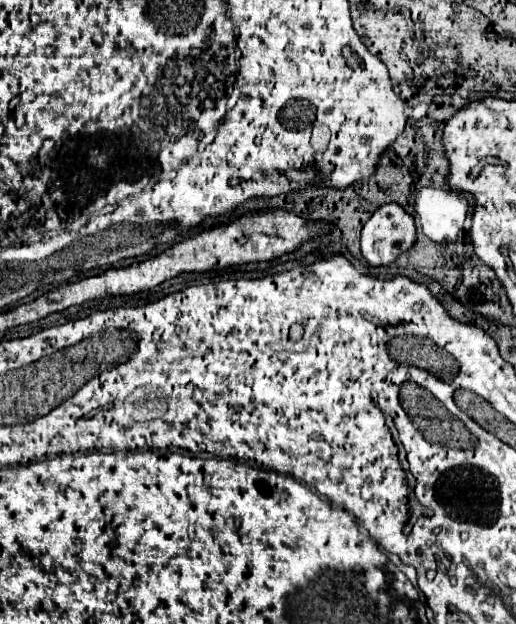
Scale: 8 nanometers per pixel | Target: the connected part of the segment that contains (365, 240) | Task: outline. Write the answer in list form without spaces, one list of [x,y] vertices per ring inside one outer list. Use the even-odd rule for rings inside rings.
[[[382,205],[362,229],[362,255],[374,267],[390,265],[416,243],[414,217],[400,205]]]

